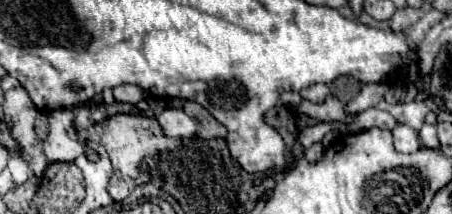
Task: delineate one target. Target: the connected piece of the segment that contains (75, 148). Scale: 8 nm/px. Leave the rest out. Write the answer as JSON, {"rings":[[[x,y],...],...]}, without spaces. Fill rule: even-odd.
{"rings":[[[55,110],[49,114],[49,136],[45,138],[45,156],[49,162],[71,162],[85,150],[85,144],[69,138],[69,124],[73,124],[71,110]]]}

